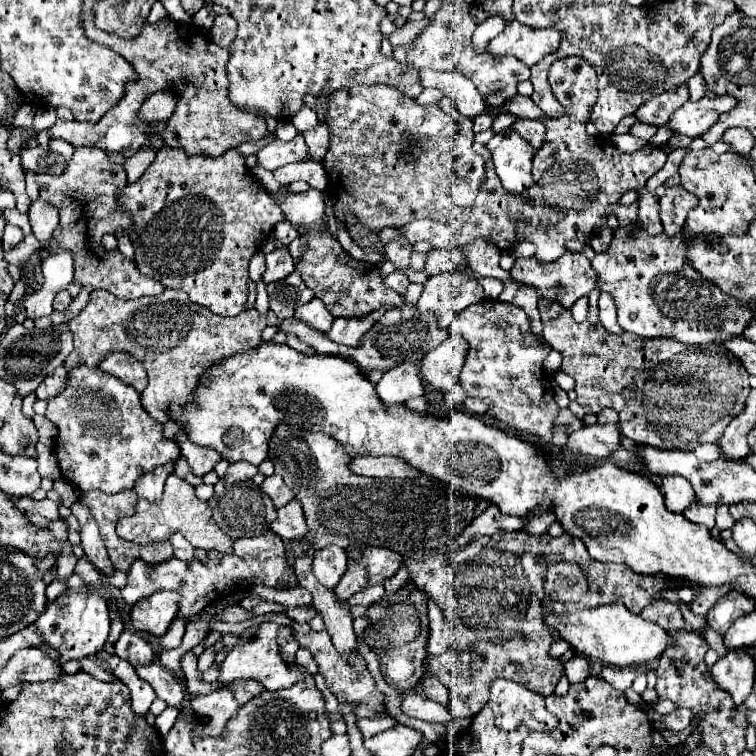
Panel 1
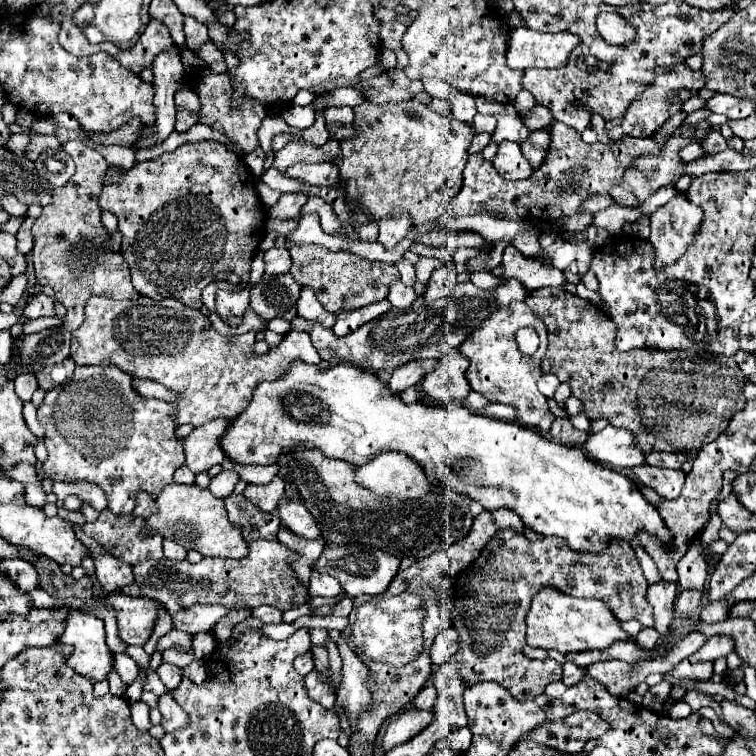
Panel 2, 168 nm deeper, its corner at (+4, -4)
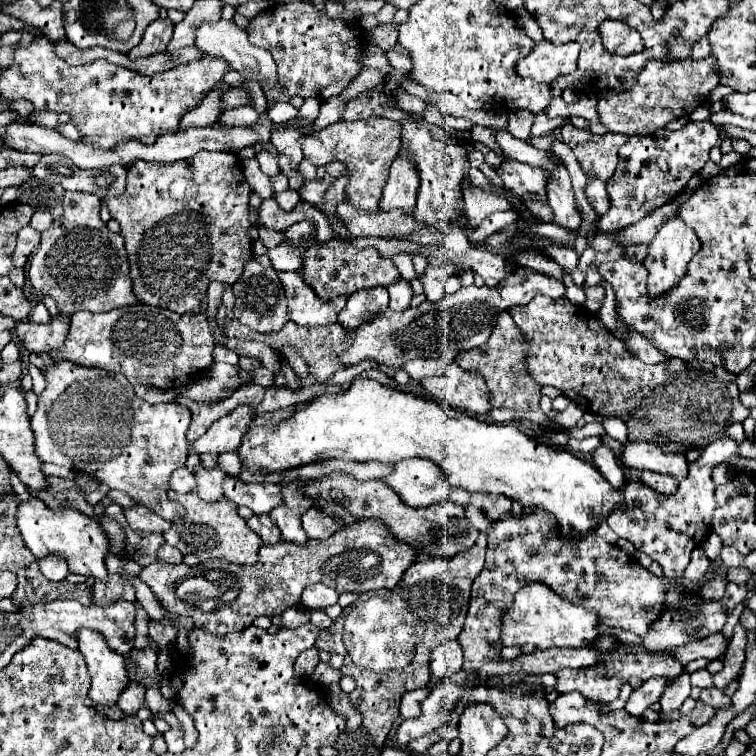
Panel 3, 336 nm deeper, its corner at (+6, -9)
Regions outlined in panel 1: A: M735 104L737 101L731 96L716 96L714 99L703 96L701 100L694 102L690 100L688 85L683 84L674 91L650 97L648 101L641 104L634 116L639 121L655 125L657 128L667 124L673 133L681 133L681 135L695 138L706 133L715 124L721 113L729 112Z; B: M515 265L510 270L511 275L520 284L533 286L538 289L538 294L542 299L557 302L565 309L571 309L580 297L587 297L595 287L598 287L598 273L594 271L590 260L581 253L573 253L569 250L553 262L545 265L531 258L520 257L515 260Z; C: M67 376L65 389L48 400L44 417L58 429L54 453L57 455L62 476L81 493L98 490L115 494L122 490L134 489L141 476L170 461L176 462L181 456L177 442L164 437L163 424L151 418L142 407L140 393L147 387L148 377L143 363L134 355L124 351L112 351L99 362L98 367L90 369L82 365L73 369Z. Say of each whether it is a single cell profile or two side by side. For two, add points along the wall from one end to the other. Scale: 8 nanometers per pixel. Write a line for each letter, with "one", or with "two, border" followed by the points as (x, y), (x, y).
A: two, border (689, 100), (669, 117), (667, 123)
B: one
C: two, border (97, 367), (118, 377), (139, 393)

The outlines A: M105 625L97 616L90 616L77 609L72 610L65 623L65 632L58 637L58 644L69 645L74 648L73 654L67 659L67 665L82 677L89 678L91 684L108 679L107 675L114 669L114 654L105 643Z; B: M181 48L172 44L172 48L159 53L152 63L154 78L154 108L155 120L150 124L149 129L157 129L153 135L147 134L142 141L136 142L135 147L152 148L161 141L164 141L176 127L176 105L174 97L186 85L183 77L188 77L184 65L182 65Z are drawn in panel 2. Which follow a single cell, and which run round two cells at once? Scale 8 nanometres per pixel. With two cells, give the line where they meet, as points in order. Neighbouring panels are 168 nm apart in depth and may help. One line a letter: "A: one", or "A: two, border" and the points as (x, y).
A: one
B: one

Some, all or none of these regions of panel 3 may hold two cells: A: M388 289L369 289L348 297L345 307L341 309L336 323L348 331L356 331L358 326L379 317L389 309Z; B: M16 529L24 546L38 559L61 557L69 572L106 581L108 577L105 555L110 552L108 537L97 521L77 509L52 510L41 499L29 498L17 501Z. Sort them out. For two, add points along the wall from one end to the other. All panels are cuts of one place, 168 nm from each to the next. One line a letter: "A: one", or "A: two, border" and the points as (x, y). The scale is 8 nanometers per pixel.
A: one
B: one

